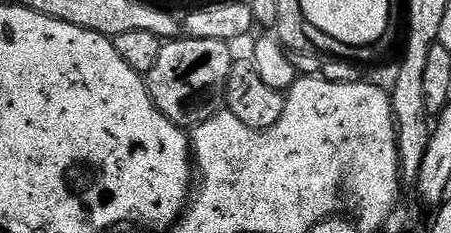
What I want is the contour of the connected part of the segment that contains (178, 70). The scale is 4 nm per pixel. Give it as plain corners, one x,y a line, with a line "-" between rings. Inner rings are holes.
177,37
164,43
158,62
146,77
154,105
175,127
191,129
210,121
222,110
228,98
233,48
222,41

